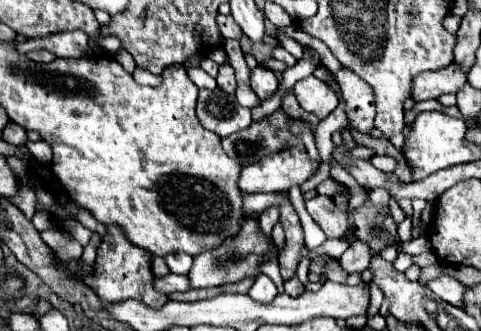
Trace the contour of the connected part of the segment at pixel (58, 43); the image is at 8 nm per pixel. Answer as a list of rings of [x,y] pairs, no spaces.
[[[65,32],[47,36],[43,40],[27,40],[23,44],[17,44],[17,50],[25,54],[33,48],[45,48],[57,58],[85,58],[89,54],[89,38],[85,32]]]

